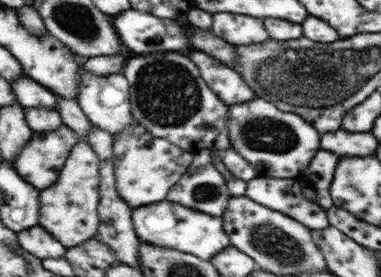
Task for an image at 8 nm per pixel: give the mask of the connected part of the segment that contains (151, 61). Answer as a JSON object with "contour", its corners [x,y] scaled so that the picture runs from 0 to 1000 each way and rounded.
{"contour":[[[412,188],[386,202],[336,209],[318,260],[328,271],[341,310],[341,383],[349,433],[370,444],[402,495],[451,513],[467,534],[512,556],[528,538],[580,545],[609,538],[606,505],[596,491],[596,379],[543,310],[528,274],[520,238],[470,188]]]}

